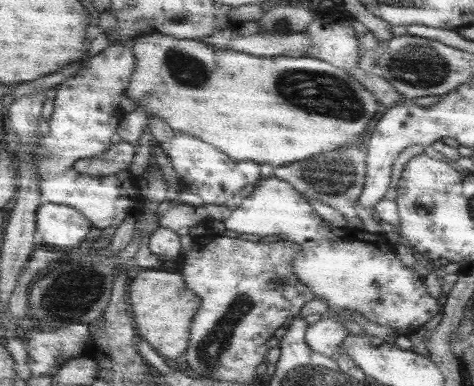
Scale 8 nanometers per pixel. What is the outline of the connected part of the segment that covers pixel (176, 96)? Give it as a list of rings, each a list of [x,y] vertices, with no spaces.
[[[148,33],[148,35],[142,35],[138,37],[134,43],[132,43],[132,53],[134,53],[134,61],[136,61],[136,69],[134,69],[134,75],[132,75],[132,81],[126,89],[126,97],[130,97],[136,105],[136,113],[122,113],[122,125],[120,125],[120,133],[118,133],[118,139],[124,141],[124,143],[132,143],[132,145],[138,145],[142,135],[144,135],[144,129],[150,127],[150,121],[154,117],[160,117],[162,121],[168,121],[168,125],[176,131],[176,133],[184,133],[184,135],[194,135],[214,147],[218,147],[220,151],[224,151],[228,157],[232,157],[234,161],[258,161],[260,165],[262,163],[270,163],[270,165],[278,165],[282,167],[282,163],[294,163],[294,161],[304,161],[308,157],[314,157],[314,155],[320,155],[320,153],[328,153],[328,151],[336,151],[340,147],[346,147],[346,145],[354,145],[360,135],[362,135],[362,129],[366,131],[368,127],[374,127],[376,119],[380,117],[378,113],[378,97],[366,89],[360,81],[356,81],[354,77],[350,77],[350,73],[346,69],[338,69],[336,65],[332,63],[326,63],[326,61],[320,61],[320,59],[312,59],[312,57],[272,57],[272,59],[264,59],[264,57],[254,57],[254,55],[248,55],[248,53],[240,53],[240,51],[234,51],[234,49],[216,49],[212,47],[210,43],[206,41],[194,41],[194,39],[176,39],[176,37],[170,37],[170,35],[162,35],[162,33]]]

